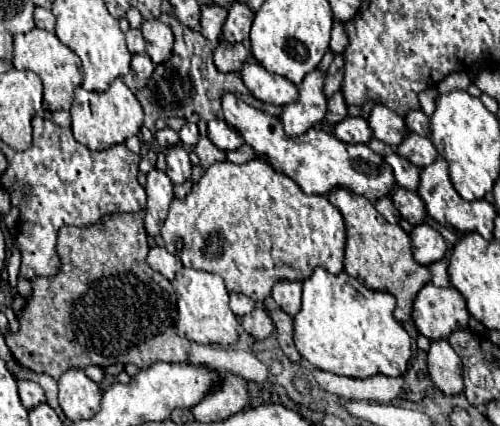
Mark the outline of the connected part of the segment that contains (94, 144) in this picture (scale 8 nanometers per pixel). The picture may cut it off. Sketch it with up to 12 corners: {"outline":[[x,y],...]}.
{"outline":[[117,78],[75,88],[73,136],[91,150],[139,134],[143,110]]}

